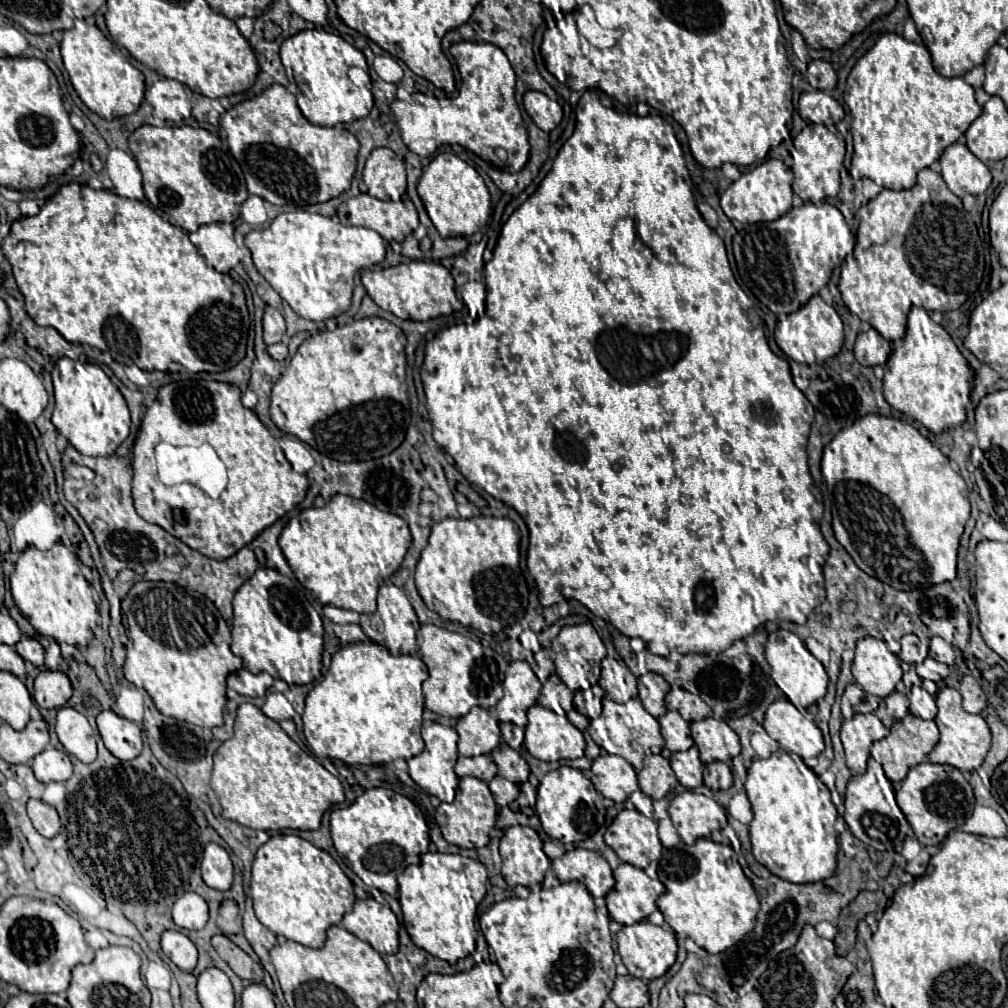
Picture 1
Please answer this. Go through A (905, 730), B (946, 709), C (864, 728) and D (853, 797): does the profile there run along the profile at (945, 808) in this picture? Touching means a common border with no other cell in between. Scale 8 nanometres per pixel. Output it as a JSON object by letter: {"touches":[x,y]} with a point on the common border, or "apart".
{"A":{"touches":[910,768]},"B":{"touches":[946,764]},"C":"apart","D":{"touches":[902,811]}}

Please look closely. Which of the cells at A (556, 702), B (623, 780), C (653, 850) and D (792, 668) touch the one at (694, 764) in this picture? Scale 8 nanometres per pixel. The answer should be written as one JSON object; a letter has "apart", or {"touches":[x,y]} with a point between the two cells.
{"A":"apart","B":"apart","C":"apart","D":"apart"}

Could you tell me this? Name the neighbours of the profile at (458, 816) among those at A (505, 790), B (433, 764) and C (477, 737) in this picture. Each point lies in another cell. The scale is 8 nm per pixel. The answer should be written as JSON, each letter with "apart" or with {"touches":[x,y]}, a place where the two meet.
{"A":{"touches":[492,795]},"B":{"touches":[454,795]},"C":"apart"}

